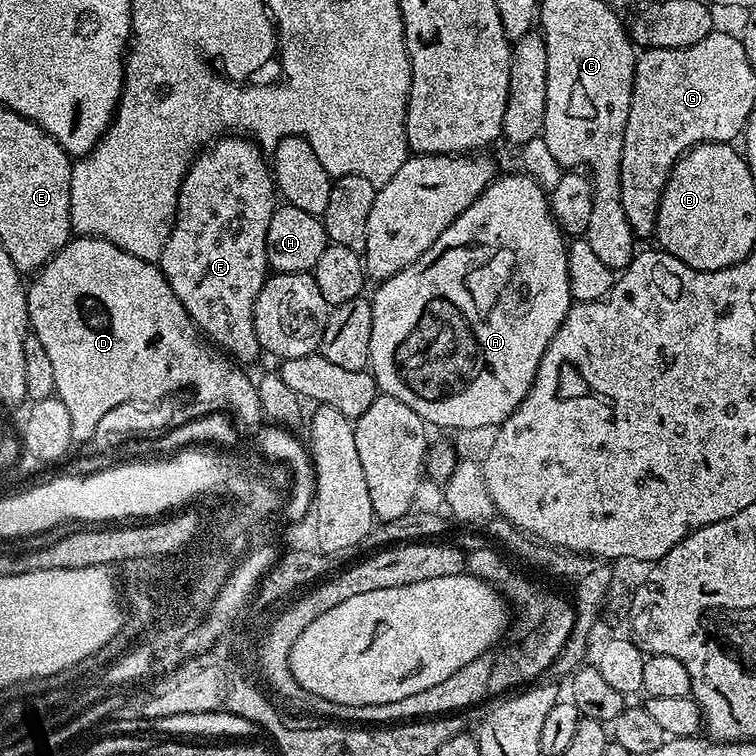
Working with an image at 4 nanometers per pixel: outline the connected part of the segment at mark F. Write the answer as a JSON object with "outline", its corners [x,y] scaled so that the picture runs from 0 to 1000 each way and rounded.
{"outline":[[[296,177],[275,194],[271,194],[269,200],[255,210],[254,218],[249,221],[249,229],[243,231],[243,239],[238,247],[235,267],[233,269],[233,288],[228,298],[228,308],[220,315],[220,325],[212,337],[209,353],[220,368],[225,384],[230,384],[235,399],[241,399],[246,415],[251,415],[251,421],[259,429],[261,434],[265,435],[266,440],[269,440],[287,462],[295,463],[312,479],[323,479],[317,476],[339,476],[343,471],[347,471],[347,462],[341,452],[341,442],[336,437],[336,399],[341,394],[341,389],[347,384],[351,370],[353,370],[357,364],[354,343],[352,341],[352,304],[357,304],[357,288],[365,282],[368,274],[368,255],[356,213],[352,210],[351,202],[337,185],[324,183],[317,177]]]}

